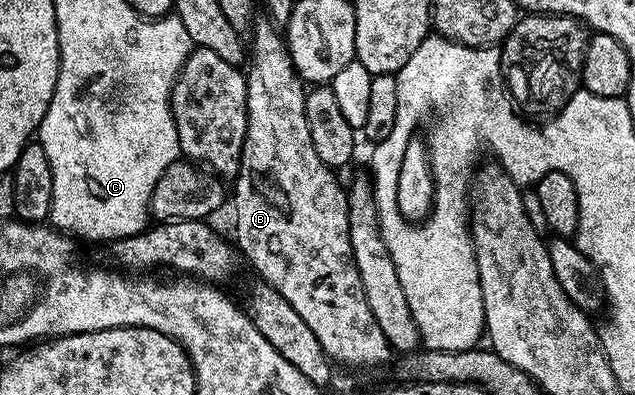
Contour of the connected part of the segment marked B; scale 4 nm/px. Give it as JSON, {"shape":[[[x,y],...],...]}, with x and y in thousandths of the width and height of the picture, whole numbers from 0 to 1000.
{"shape":[[[409,41],[395,58],[394,94],[394,157],[397,170],[389,170],[391,230],[387,233],[387,273],[391,276],[391,311],[387,314],[387,354],[381,365],[381,395],[378,397],[378,430],[373,435],[369,468],[372,468],[372,603],[370,620],[376,641],[391,651],[391,663],[409,691],[408,701],[422,722],[431,727],[441,747],[482,810],[488,841],[501,851],[501,871],[518,901],[524,919],[537,916],[542,927],[605,927],[620,906],[620,889],[613,876],[602,830],[595,830],[595,810],[589,810],[589,790],[583,790],[583,770],[576,770],[576,739],[570,739],[570,709],[564,699],[564,678],[557,668],[557,648],[551,628],[551,587],[548,585],[548,494],[543,473],[528,451],[524,423],[507,415],[501,405],[501,385],[494,385],[494,354],[488,354],[488,314],[482,314],[482,235],[480,210],[476,205],[466,175],[460,167],[460,144],[454,139],[454,114],[433,56],[420,43]]]}

